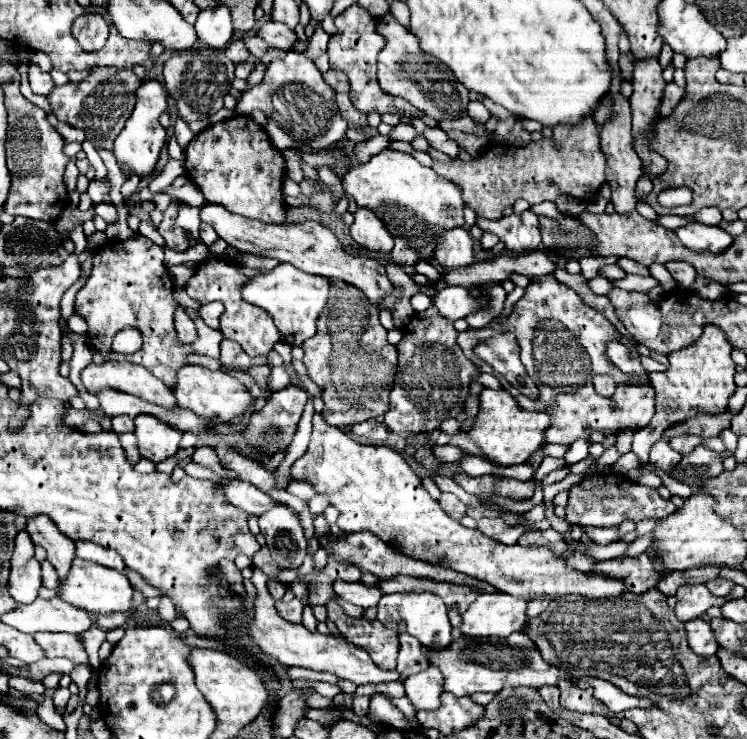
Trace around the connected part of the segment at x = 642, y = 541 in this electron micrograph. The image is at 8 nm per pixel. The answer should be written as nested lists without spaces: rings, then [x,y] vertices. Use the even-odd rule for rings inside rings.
[[[647,534],[646,537],[638,537],[632,545],[630,545],[630,549],[628,551],[624,551],[624,555],[622,557],[638,557],[638,555],[642,555],[644,553],[644,549],[649,547],[652,544],[652,538],[650,534]]]

